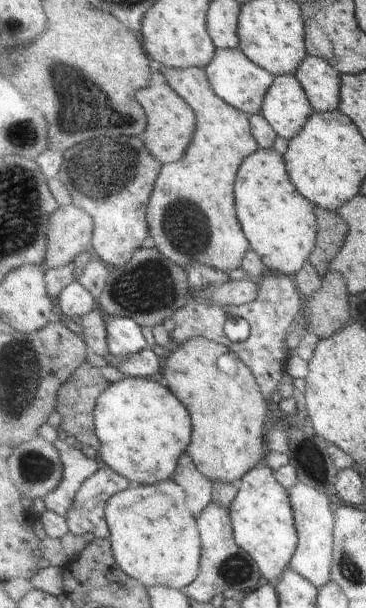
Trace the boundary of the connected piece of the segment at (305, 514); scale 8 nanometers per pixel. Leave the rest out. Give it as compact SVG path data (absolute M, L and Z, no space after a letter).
M301 480L290 489L290 494L300 535L300 545L290 567L295 568L322 591L333 580L332 569L335 561L333 539L335 539L336 513L333 513L333 509L331 509L332 499L329 499L328 493L323 493L314 485L309 485Z

